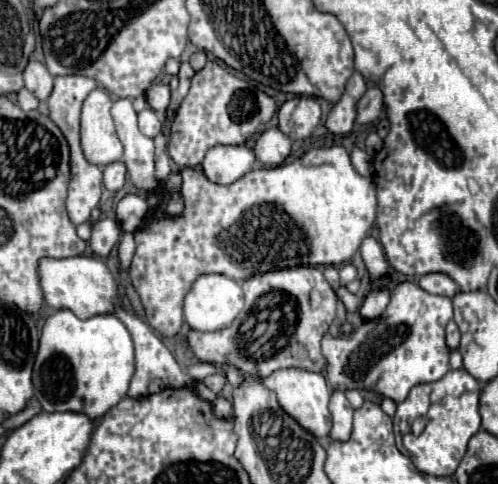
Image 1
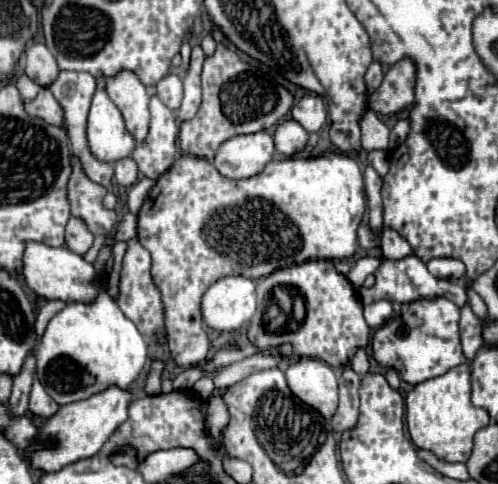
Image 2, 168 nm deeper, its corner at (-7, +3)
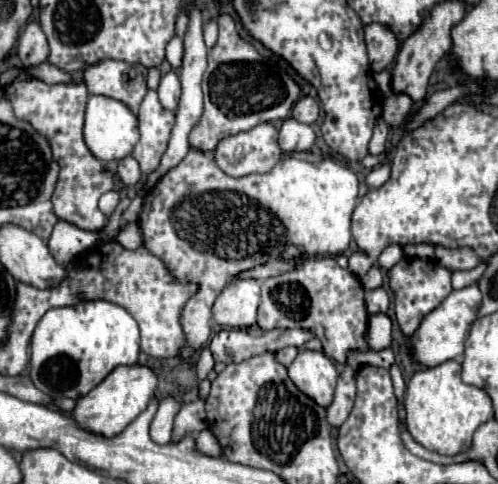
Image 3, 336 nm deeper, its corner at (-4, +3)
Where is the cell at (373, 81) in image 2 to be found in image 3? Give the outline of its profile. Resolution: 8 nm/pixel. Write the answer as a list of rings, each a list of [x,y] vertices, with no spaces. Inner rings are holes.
[[[378,23],[366,27],[366,45],[368,45],[368,57],[370,57],[370,67],[374,73],[384,71],[390,67],[390,63],[396,57],[398,51],[398,41],[388,31],[386,27],[380,27]]]

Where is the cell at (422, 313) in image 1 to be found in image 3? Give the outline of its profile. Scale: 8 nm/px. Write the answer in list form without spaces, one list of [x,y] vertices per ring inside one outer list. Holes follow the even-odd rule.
[[[470,285],[466,289],[460,291],[452,291],[434,311],[430,311],[420,327],[410,335],[410,349],[412,349],[412,359],[424,367],[436,367],[440,363],[446,363],[450,359],[456,359],[464,353],[464,341],[466,341],[466,333],[470,329],[470,323],[476,319],[478,307],[480,307],[482,295],[478,285]]]

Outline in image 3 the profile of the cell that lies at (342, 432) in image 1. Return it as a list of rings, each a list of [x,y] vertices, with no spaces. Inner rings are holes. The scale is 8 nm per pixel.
[[[346,365],[344,371],[340,373],[340,377],[338,377],[338,387],[336,387],[336,393],[334,393],[334,401],[328,407],[328,423],[332,427],[340,427],[348,419],[348,415],[354,407],[354,399],[356,399],[354,375],[356,375],[356,371],[350,365]]]

